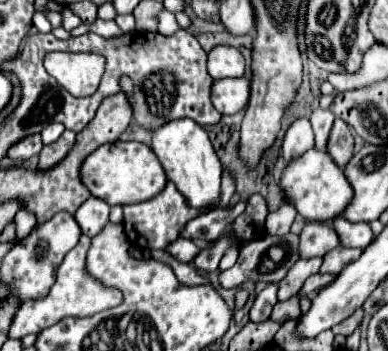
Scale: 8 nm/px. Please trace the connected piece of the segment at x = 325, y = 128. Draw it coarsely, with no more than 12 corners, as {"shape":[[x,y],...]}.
{"shape":[[324,108],[310,114],[316,148],[326,150],[334,114]]}

